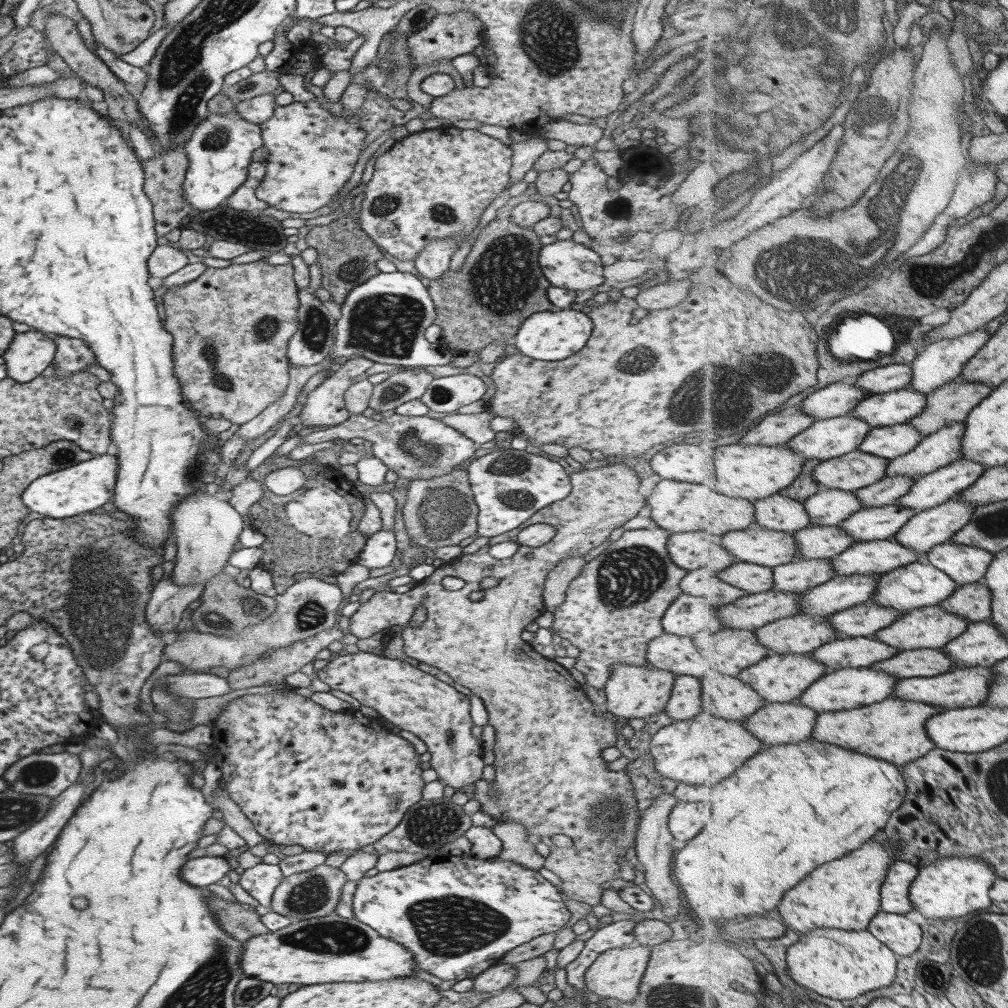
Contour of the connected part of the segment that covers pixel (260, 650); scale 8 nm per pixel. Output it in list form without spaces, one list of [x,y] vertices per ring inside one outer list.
[[[303,578],[291,584],[285,592],[274,598],[276,608],[260,624],[244,629],[239,635],[231,637],[196,632],[181,632],[169,636],[163,648],[163,656],[167,660],[175,660],[184,665],[186,672],[205,672],[216,666],[223,666],[228,673],[241,665],[253,663],[259,657],[277,647],[294,644],[317,632],[332,628],[337,621],[338,608],[343,594],[335,584],[323,582],[319,578]]]

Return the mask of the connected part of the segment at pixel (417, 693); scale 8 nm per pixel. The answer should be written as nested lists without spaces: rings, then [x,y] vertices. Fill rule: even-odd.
[[[363,651],[330,658],[327,665],[317,671],[316,676],[330,689],[343,692],[353,697],[360,705],[372,708],[377,712],[379,720],[388,721],[422,740],[427,747],[426,750],[431,754],[430,768],[435,770],[437,780],[442,780],[443,784],[451,786],[454,790],[460,790],[462,786],[481,779],[481,770],[484,766],[481,757],[484,752],[478,738],[471,735],[473,722],[469,717],[469,700],[463,694],[459,694],[454,687],[431,674],[422,672],[415,665]]]

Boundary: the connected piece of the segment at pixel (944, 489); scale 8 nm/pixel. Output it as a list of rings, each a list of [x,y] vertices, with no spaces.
[[[961,457],[951,465],[923,476],[898,502],[903,507],[915,509],[916,513],[938,507],[963,494],[987,469],[983,463]]]

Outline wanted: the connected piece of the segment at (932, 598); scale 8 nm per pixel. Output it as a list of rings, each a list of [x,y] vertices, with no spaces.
[[[923,559],[884,574],[873,601],[885,607],[897,608],[901,614],[907,614],[917,608],[941,604],[945,599],[950,599],[958,588],[958,583],[949,574]]]

